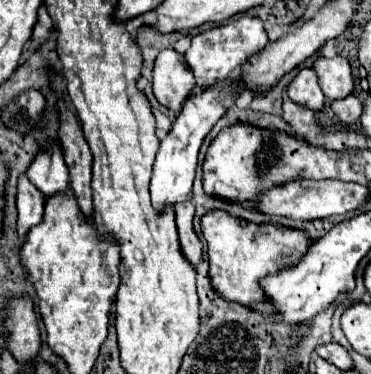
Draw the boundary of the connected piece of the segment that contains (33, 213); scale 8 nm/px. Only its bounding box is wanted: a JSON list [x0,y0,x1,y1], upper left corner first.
[17,175,45,243]

